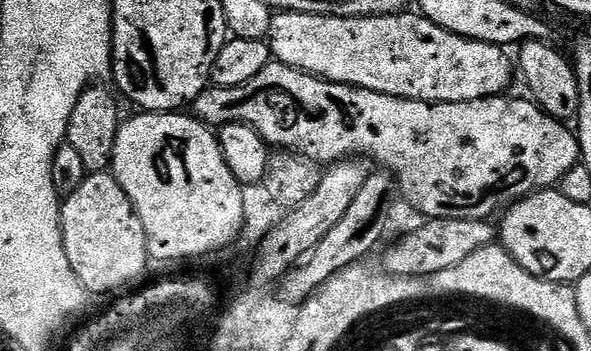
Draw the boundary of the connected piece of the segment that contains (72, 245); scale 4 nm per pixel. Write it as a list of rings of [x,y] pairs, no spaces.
[[[111,173],[89,174],[82,184],[78,184],[78,192],[63,199],[60,227],[66,260],[70,260],[70,268],[85,291],[115,295],[125,289],[123,286],[138,281],[150,263],[142,220],[138,220],[130,196],[122,192]]]

